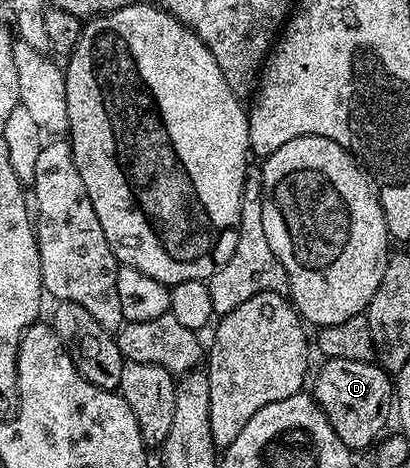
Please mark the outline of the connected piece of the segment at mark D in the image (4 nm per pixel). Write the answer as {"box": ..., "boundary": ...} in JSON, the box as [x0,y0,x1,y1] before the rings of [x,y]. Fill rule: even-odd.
{"box":[313,358,393,451],"boundary":[[[336,358],[326,359],[315,380],[313,397],[319,407],[325,412],[327,419],[333,424],[333,430],[337,436],[352,451],[368,446],[372,447],[376,440],[382,435],[381,430],[385,426],[389,414],[389,406],[393,404],[393,382],[390,375],[383,368],[373,362],[355,360],[337,360]]]}

